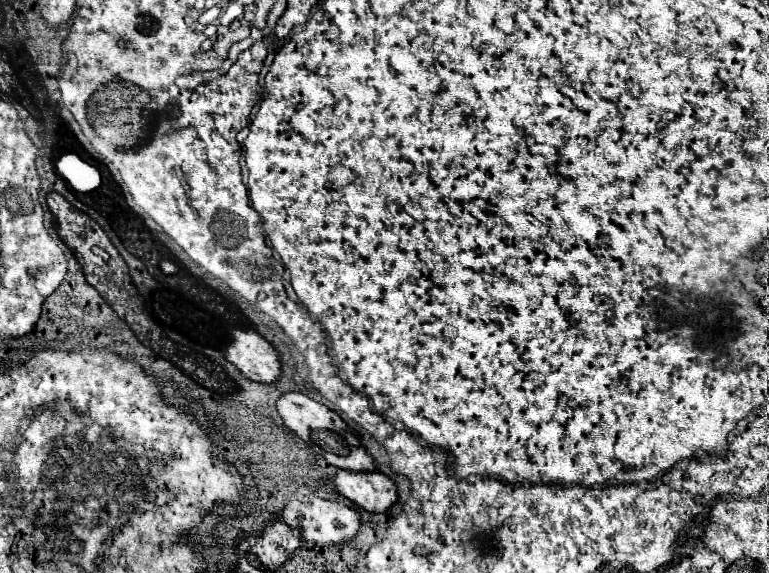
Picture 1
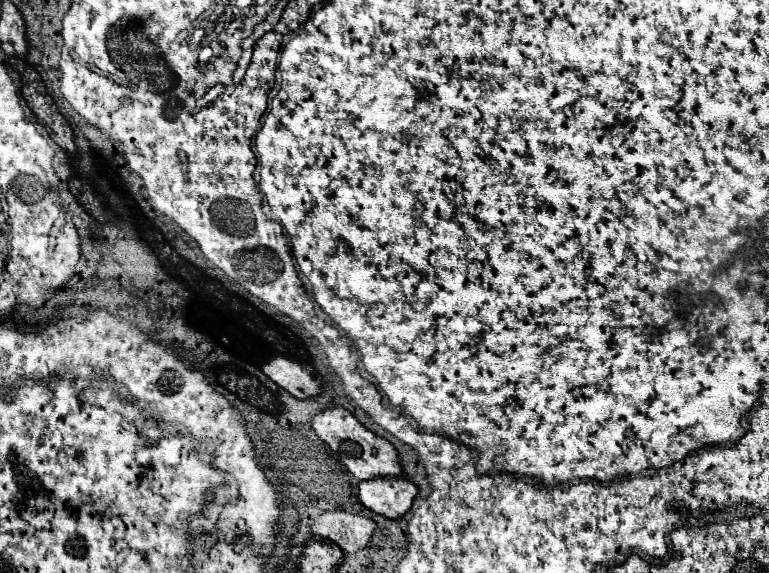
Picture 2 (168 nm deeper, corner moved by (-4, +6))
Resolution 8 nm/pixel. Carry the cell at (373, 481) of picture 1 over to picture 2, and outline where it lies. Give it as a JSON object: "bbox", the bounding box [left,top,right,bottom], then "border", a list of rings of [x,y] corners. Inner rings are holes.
{"bbox":[358,476,418,518],"border":[[[384,476],[358,482],[358,500],[386,518],[400,518],[412,506],[418,488],[400,476]]]}

